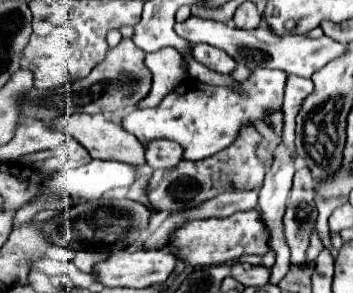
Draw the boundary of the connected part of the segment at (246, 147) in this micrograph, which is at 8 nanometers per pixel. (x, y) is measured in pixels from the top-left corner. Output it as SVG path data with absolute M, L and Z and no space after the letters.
M243 127L239 137L221 153L201 159L201 161L181 161L177 167L169 169L169 171L155 171L151 185L147 189L151 207L155 207L157 211L167 209L171 213L175 211L183 211L183 209L191 209L201 205L205 199L211 199L223 191L231 191L231 189L253 189L255 185L263 183L263 163L261 159L257 159L255 149L261 141L261 135L255 131L255 127Z

